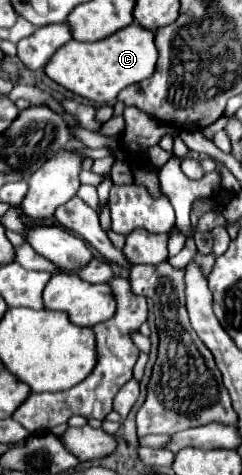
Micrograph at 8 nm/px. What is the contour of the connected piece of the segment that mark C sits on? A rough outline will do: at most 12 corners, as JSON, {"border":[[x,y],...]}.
{"border":[[129,24],[69,40],[43,66],[53,82],[107,104],[153,74],[153,32]]}

